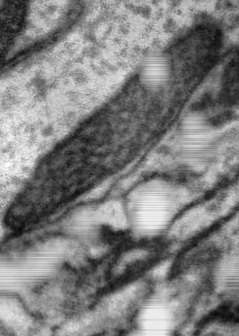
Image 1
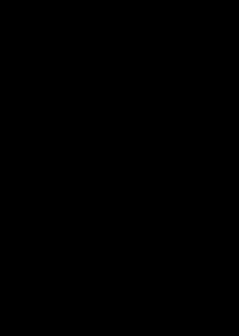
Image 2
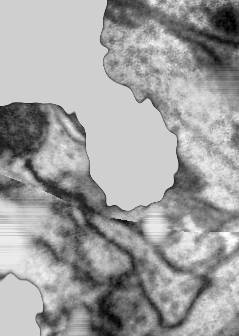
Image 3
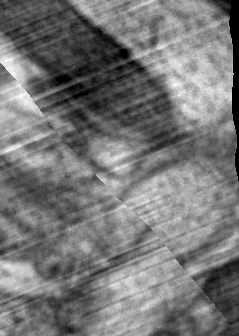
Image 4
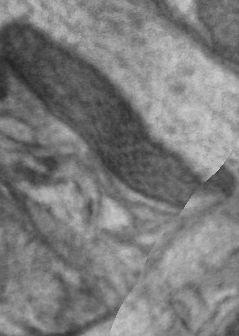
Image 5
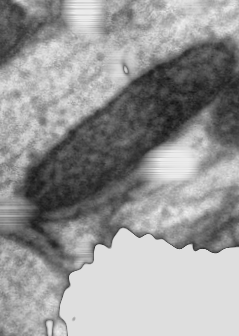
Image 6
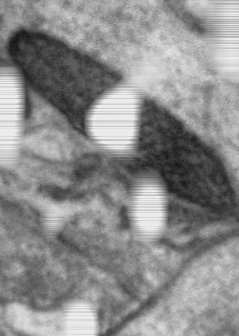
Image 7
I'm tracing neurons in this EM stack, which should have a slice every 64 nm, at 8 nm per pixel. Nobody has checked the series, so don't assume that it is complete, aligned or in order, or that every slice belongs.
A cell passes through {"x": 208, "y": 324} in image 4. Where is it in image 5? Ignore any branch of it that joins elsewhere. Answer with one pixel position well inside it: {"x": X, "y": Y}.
{"x": 191, "y": 307}

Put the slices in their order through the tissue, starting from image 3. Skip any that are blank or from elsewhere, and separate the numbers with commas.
3, 1, 5, 7, 4, 6

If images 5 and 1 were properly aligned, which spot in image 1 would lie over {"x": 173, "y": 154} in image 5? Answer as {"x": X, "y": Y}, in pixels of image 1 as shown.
{"x": 43, "y": 155}

